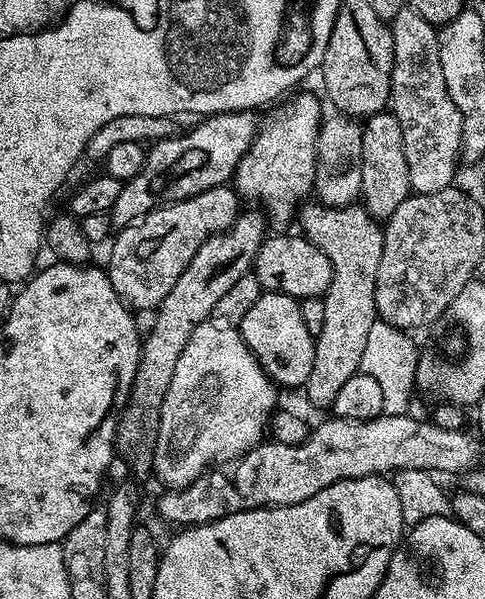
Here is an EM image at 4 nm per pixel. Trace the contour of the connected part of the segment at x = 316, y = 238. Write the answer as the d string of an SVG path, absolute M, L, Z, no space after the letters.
M305 203L299 209L300 232L327 259L331 259L331 287L325 292L323 331L315 338L315 363L307 375L303 392L317 409L328 410L335 403L347 379L360 370L371 325L379 318L375 307L375 281L379 275L379 259L383 255L385 231L382 222L369 214L364 204L341 208Z

